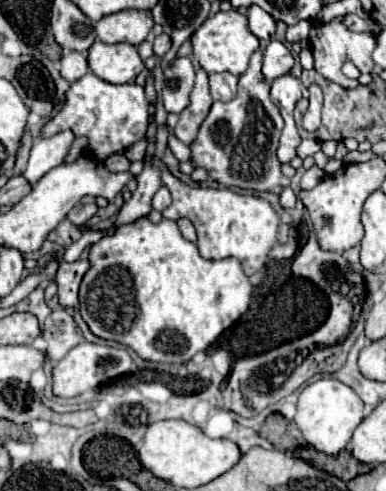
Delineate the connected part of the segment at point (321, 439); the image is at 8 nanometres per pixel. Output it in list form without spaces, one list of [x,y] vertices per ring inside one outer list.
[[[320,378],[308,384],[298,396],[298,412],[294,416],[294,424],[300,434],[306,438],[310,446],[324,454],[338,454],[352,440],[354,428],[364,418],[364,402],[360,396],[346,384],[334,378]]]

